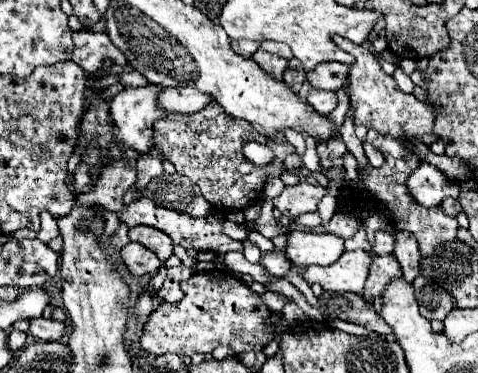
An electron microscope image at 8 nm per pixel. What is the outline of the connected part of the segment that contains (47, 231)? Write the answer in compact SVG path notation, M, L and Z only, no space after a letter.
M41 210L41 230L37 232L37 238L43 242L49 242L51 238L55 238L59 234L57 228L57 218L53 218L49 212Z

